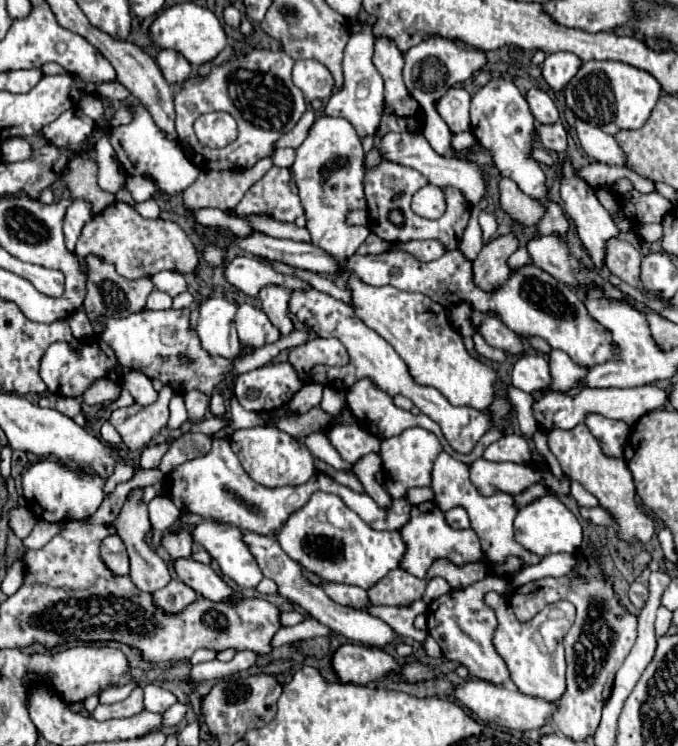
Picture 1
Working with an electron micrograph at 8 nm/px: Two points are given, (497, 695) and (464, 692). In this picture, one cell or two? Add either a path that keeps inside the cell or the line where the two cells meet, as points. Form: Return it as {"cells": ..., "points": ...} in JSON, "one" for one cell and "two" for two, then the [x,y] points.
{"cells":"one","points":[[481,694]]}

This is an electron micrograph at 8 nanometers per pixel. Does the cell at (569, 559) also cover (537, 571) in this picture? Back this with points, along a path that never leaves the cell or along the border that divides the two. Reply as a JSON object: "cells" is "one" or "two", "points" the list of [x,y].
{"cells":"one","points":[[553,565]]}

